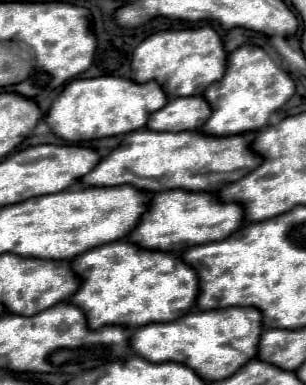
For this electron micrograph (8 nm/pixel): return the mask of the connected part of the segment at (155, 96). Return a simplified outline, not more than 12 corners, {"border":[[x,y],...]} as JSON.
{"border":[[71,81],[45,115],[65,141],[125,135],[167,103],[157,81]]}

